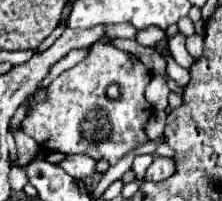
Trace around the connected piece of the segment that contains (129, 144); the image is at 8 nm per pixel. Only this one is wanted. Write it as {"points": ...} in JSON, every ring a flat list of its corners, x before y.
{"points":[[95,42,85,62,65,70,51,82,45,100,29,110,21,126,47,152,85,154,115,166,121,156,149,140,145,126,153,108,143,96,149,82,151,72,133,54]]}

